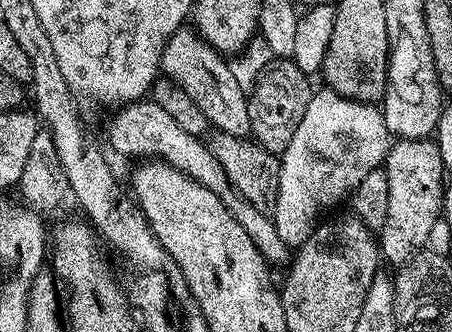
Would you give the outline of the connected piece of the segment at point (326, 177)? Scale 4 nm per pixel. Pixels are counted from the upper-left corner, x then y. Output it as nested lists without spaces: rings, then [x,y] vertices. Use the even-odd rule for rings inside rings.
[[[330,90],[322,91],[312,91],[309,106],[305,106],[305,115],[279,161],[273,219],[277,234],[291,250],[298,250],[311,237],[317,227],[316,221],[324,215],[322,212],[333,207],[346,192],[348,195],[357,178],[369,175],[384,163],[389,147],[385,118],[375,104],[350,100]],[[354,136],[363,139],[363,152],[359,152],[355,144],[338,144],[338,140],[351,140]]]

